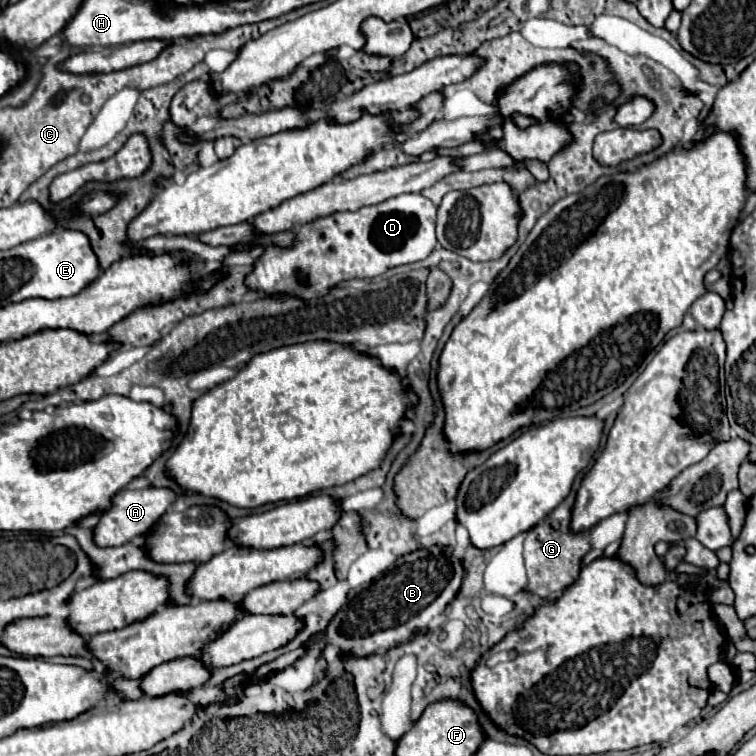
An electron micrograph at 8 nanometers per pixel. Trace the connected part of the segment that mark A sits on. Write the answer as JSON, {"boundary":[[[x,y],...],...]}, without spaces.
{"boundary":[[[137,489],[137,491],[119,491],[111,499],[111,507],[101,513],[99,523],[93,529],[93,543],[97,547],[115,547],[123,545],[135,537],[141,537],[151,531],[157,519],[167,511],[167,507],[175,501],[175,493],[169,489]]]}

